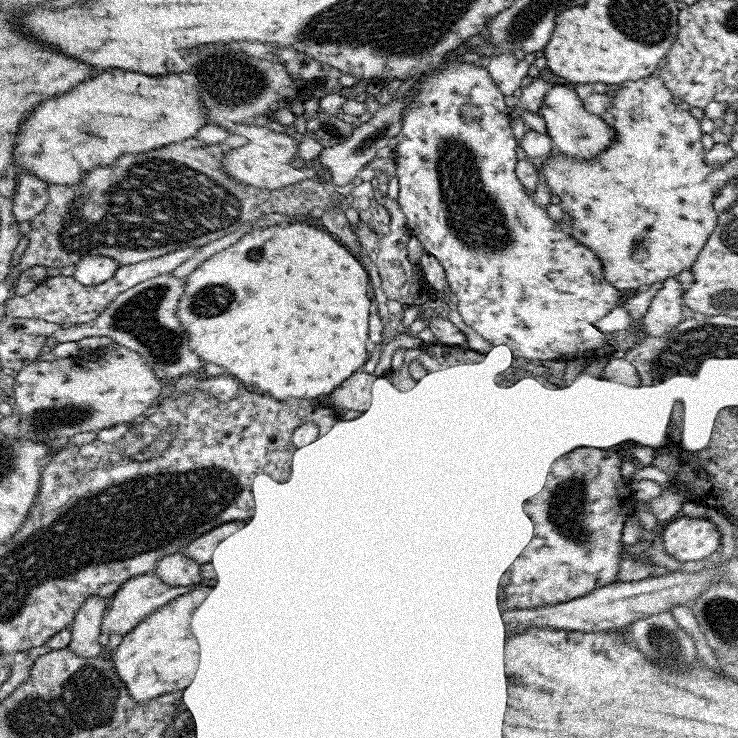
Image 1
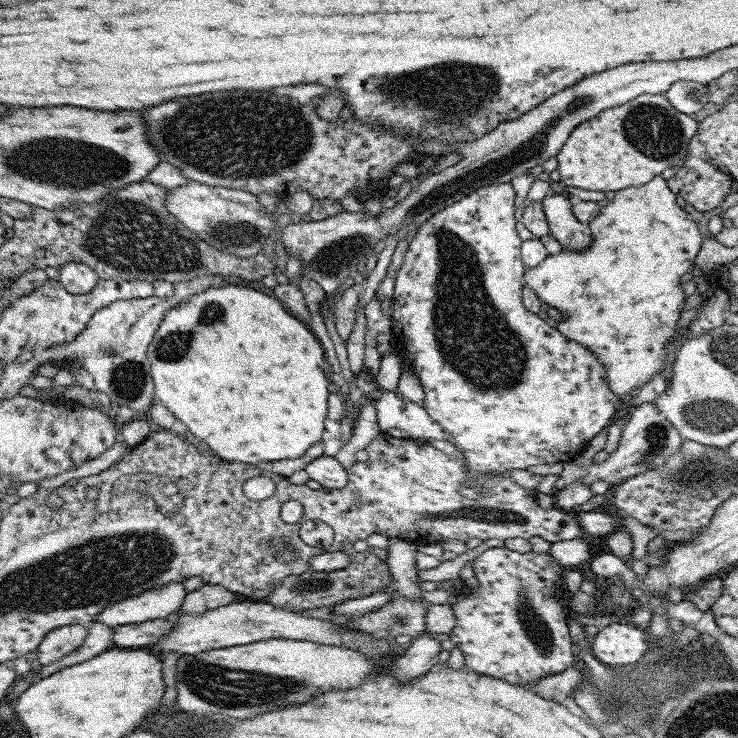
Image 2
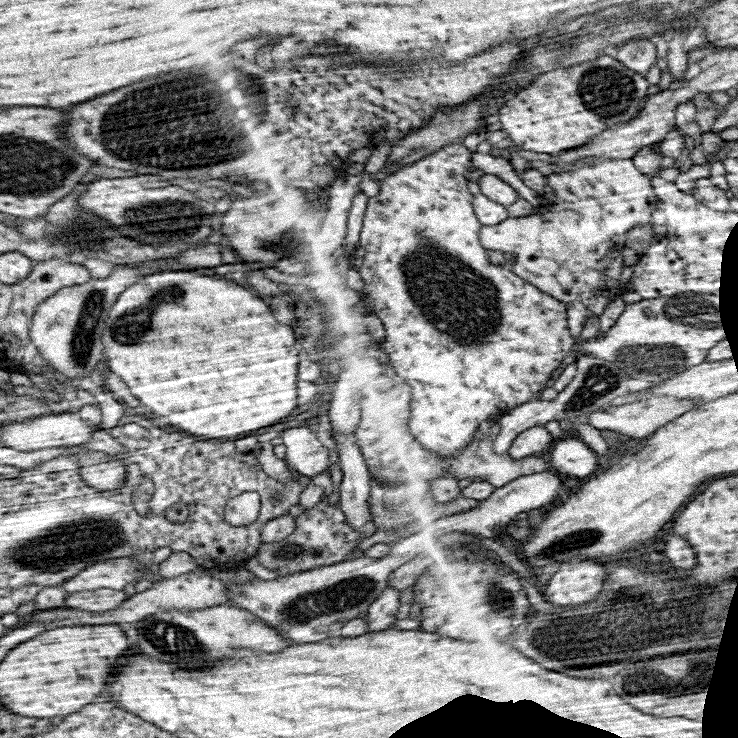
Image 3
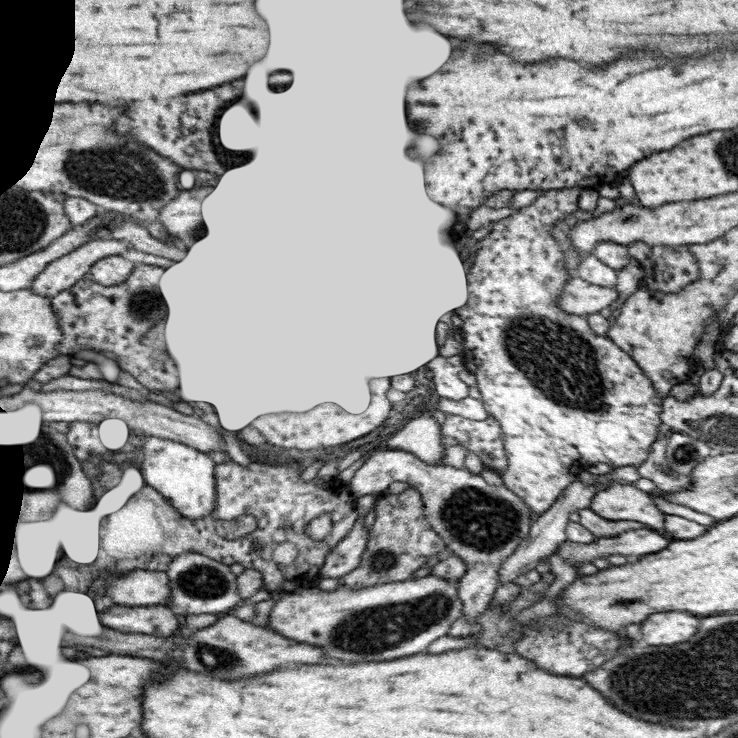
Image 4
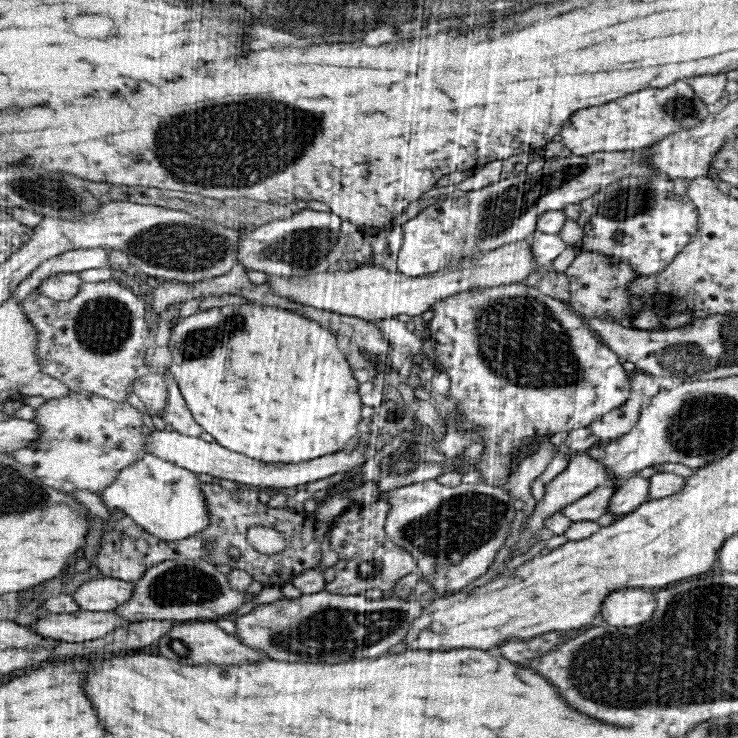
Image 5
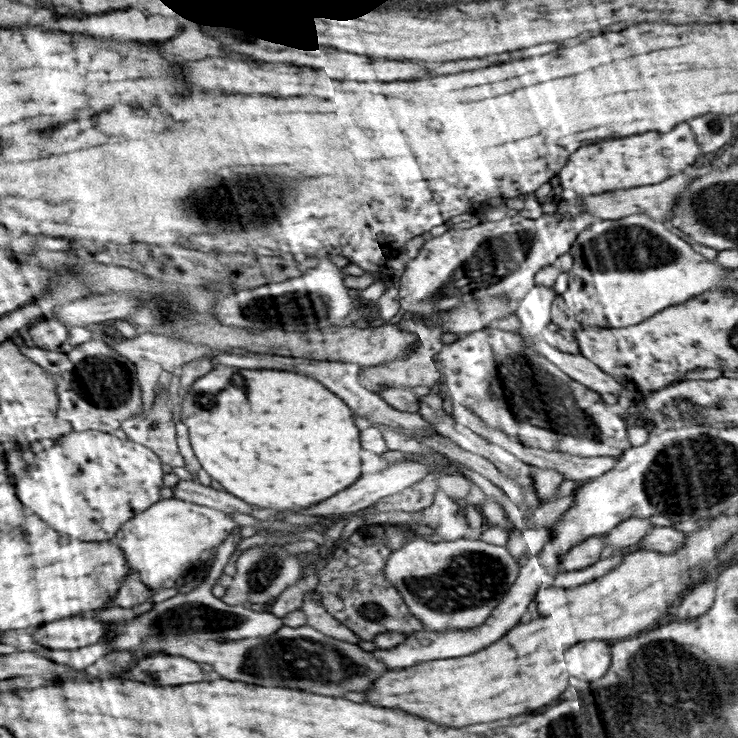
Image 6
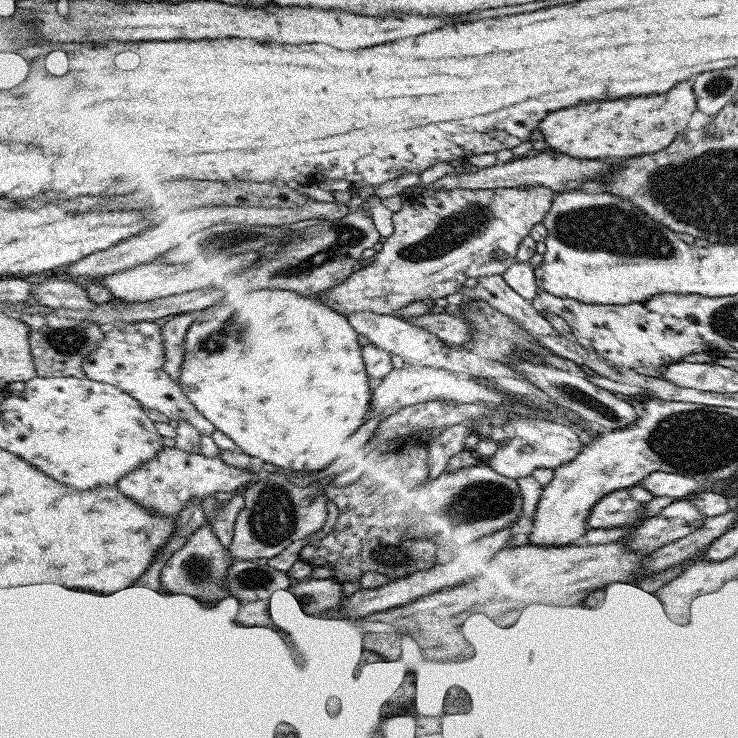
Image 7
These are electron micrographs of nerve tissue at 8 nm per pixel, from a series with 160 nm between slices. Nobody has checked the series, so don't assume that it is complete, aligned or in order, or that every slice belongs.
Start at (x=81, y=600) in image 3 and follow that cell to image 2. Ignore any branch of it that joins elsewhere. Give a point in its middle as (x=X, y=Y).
(x=138, y=636)

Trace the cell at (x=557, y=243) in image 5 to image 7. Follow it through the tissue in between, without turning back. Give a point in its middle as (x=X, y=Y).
(x=521, y=280)

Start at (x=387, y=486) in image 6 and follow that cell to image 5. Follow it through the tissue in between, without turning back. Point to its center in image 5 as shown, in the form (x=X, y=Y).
(x=189, y=453)

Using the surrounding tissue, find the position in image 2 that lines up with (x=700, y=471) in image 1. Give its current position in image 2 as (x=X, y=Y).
(x=639, y=583)

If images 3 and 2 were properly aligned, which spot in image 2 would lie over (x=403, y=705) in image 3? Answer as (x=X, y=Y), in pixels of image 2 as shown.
(x=447, y=735)

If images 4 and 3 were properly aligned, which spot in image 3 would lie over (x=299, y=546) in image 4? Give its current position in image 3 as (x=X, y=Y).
(x=225, y=525)

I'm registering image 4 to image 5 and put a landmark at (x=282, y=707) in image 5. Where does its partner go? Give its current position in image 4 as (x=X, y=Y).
(x=291, y=703)

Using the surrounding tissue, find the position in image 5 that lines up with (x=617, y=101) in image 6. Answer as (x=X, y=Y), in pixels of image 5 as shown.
(x=611, y=57)

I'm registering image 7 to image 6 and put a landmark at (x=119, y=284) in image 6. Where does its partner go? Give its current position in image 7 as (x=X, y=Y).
(x=101, y=242)

